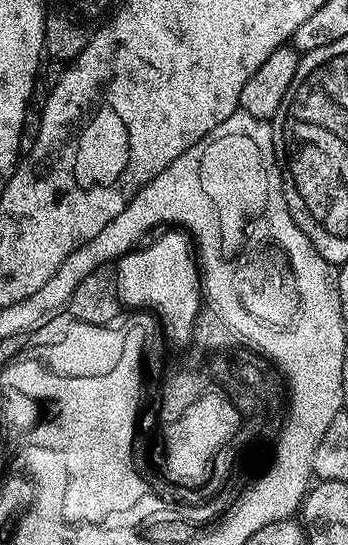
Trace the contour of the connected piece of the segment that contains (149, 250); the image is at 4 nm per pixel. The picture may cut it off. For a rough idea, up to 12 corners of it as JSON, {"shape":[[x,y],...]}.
{"shape":[[171,229],[124,255],[124,308],[183,319],[192,342],[201,275],[190,238]]}

